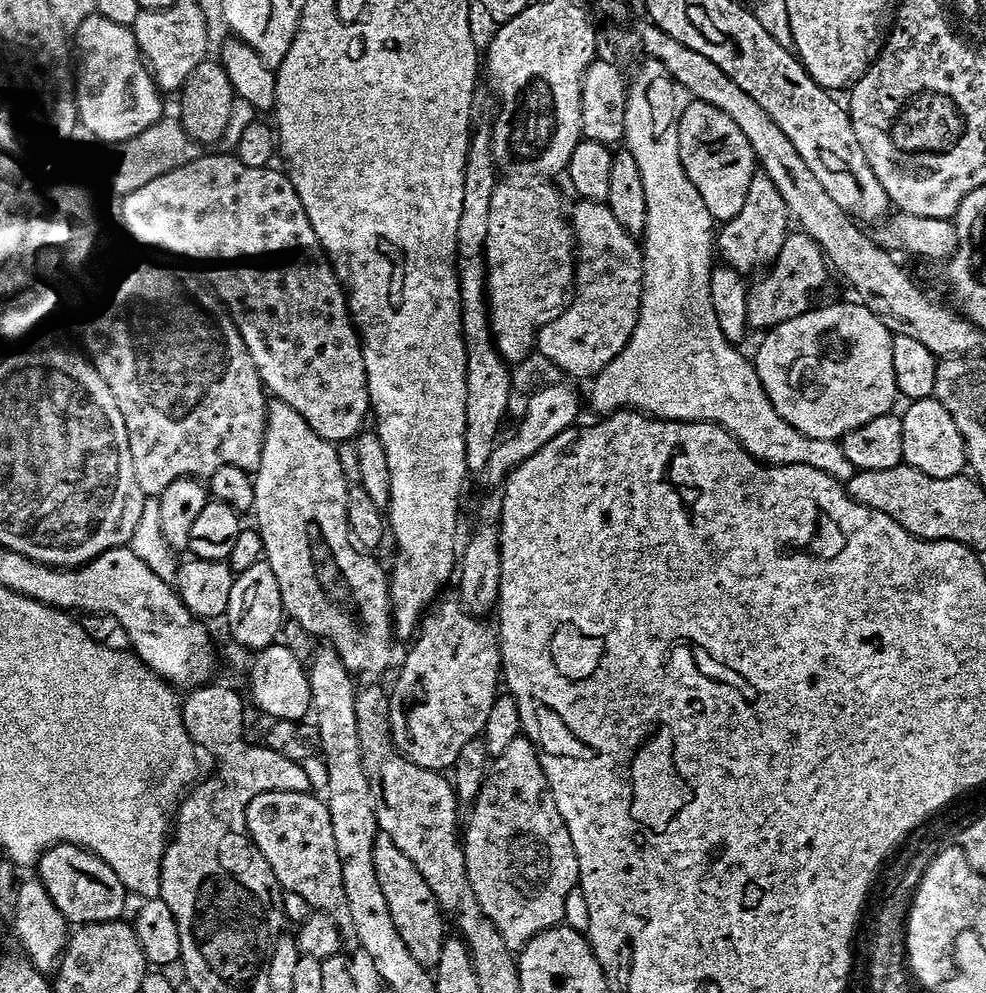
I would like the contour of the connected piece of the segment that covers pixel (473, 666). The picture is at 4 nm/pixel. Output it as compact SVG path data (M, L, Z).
M459 599L443 600L425 611L411 641L412 649L404 656L396 693L391 693L388 705L388 731L397 750L418 766L437 770L451 769L462 746L481 735L486 714L490 714L490 706L498 695L496 683L499 685L502 680L500 645L495 631L484 622L478 622L477 617L460 605Z

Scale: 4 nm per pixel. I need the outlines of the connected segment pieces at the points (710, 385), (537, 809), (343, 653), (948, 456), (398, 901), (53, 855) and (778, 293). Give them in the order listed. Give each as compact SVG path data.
M645 59L644 65L636 72L636 77L631 77L628 85L628 97L626 98L626 118L624 119L624 139L623 147L634 154L634 162L638 162L638 170L642 174L642 190L646 190L646 208L647 208L647 226L644 228L644 239L642 242L642 251L644 253L644 288L640 295L640 313L638 314L638 322L634 326L634 330L628 339L626 345L621 352L612 359L606 367L597 372L592 384L592 408L596 414L607 414L615 412L622 408L631 408L639 410L653 418L662 420L706 420L710 424L720 424L731 436L743 444L744 449L753 456L756 460L761 461L769 466L777 464L801 464L802 466L814 466L814 470L822 470L826 474L830 474L835 480L846 482L857 472L857 468L850 462L850 458L846 458L846 454L840 449L839 443L834 440L823 440L822 438L810 438L806 434L802 434L794 426L790 426L790 422L786 422L778 414L778 410L774 410L774 406L770 402L770 398L766 394L766 390L762 386L762 382L756 373L755 363L751 359L748 360L740 353L741 349L737 345L731 344L729 340L722 334L722 326L718 326L718 318L714 318L714 306L710 298L710 278L714 267L714 221L706 204L698 194L698 190L694 186L694 182L688 180L686 170L680 161L678 154L678 122L682 118L682 114L686 110L686 106L690 102L690 97L686 89L678 83L677 80L666 70L666 66L662 66L662 62L657 60Z
M518 734L506 742L506 750L495 753L470 807L472 813L468 816L468 825L462 828L468 881L482 914L490 918L492 925L502 934L502 942L506 942L510 949L519 950L537 933L563 921L566 894L577 887L580 879L570 830L566 822L562 822L562 814L558 814L552 791L548 789L540 754L527 736Z
M272 398L266 404L266 411L264 413L264 441L261 446L260 461L256 467L252 481L252 485L254 486L254 502L252 503L251 511L253 513L256 512L254 527L262 538L262 546L264 547L263 559L270 566L270 570L274 570L274 578L278 578L278 586L282 594L282 606L284 607L287 619L294 621L296 625L303 628L310 637L317 638L317 636L321 636L320 640L332 646L349 673L369 672L372 675L369 677L379 677L376 675L387 666L388 659L392 656L390 638L392 639L393 637L394 629L392 627L392 603L388 597L388 578L385 565L383 568L372 557L375 555L357 548L352 537L348 535L346 498L348 497L350 481L345 478L344 471L340 465L340 453L337 445L331 440L322 438L314 430L310 430L306 418L302 418L302 414L298 414L298 410L294 410L286 402Z
M929 398L911 401L907 407L902 412L903 463L914 470L922 470L922 474L930 474L930 478L961 475L965 471L968 455L962 434L958 434L958 426L954 426L954 418L950 418L946 406L935 398Z
M383 834L377 835L375 839L372 858L375 880L385 895L390 918L402 942L417 958L439 956L440 942L445 939L446 931L444 932L444 924L440 921L441 913L438 911L434 894L430 886L426 886L422 874L414 870L414 862L410 862L410 858L406 858L406 854L402 854L402 850L392 844L390 837Z
M58 843L44 849L35 861L35 875L50 902L64 916L65 921L73 925L101 924L107 920L119 920L125 914L124 896L126 889L124 883L114 874L114 870L102 858L98 858L87 848L79 844Z
M792 230L782 242L781 250L763 273L764 277L748 290L748 326L749 329L767 330L777 328L790 318L798 318L813 307L812 291L827 278L830 265L824 251L806 233Z

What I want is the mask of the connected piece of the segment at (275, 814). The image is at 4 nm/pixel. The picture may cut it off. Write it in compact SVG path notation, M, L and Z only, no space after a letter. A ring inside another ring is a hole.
M273 790L270 792L263 792L262 794L258 794L257 796L252 796L249 799L248 809L243 809L242 815L244 818L244 823L246 825L246 831L249 836L252 837L252 842L255 844L256 848L262 854L262 858L266 858L266 862L268 863L268 868L272 872L273 881L278 885L281 884L281 889L284 892L292 892L299 898L301 901L305 900L306 903L309 904L309 909L315 910L317 913L323 914L328 916L329 919L332 920L332 923L335 925L337 932L340 935L341 941L348 942L353 939L353 928L351 922L351 914L348 912L347 908L347 896L346 896L346 885L342 880L342 870L340 869L338 853L335 849L334 844L334 833L333 827L331 826L330 822L330 810L327 809L325 801L321 799L319 795L313 794L311 791L308 790Z

